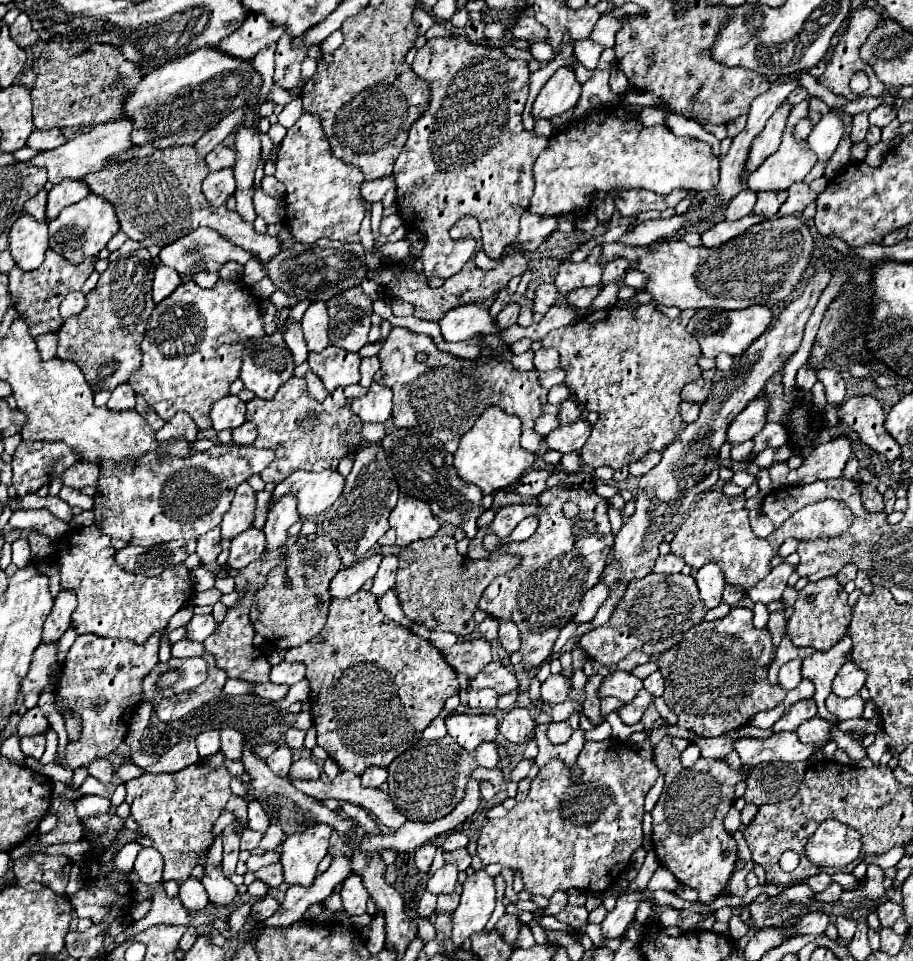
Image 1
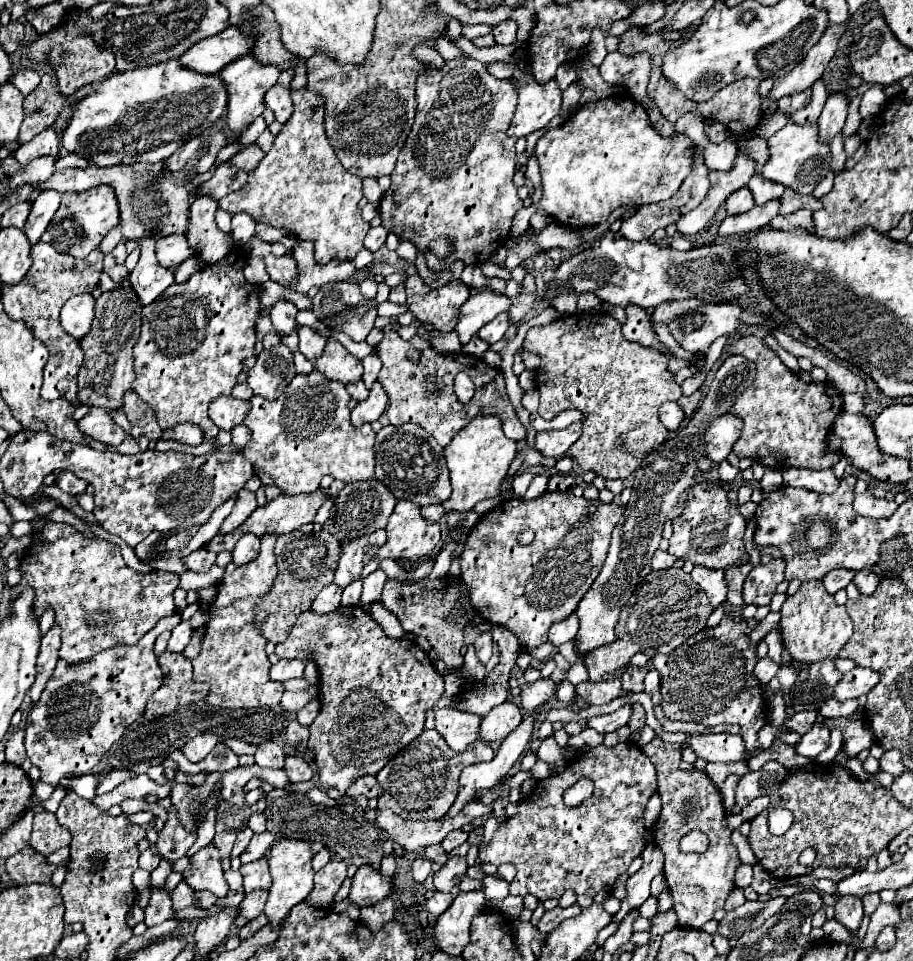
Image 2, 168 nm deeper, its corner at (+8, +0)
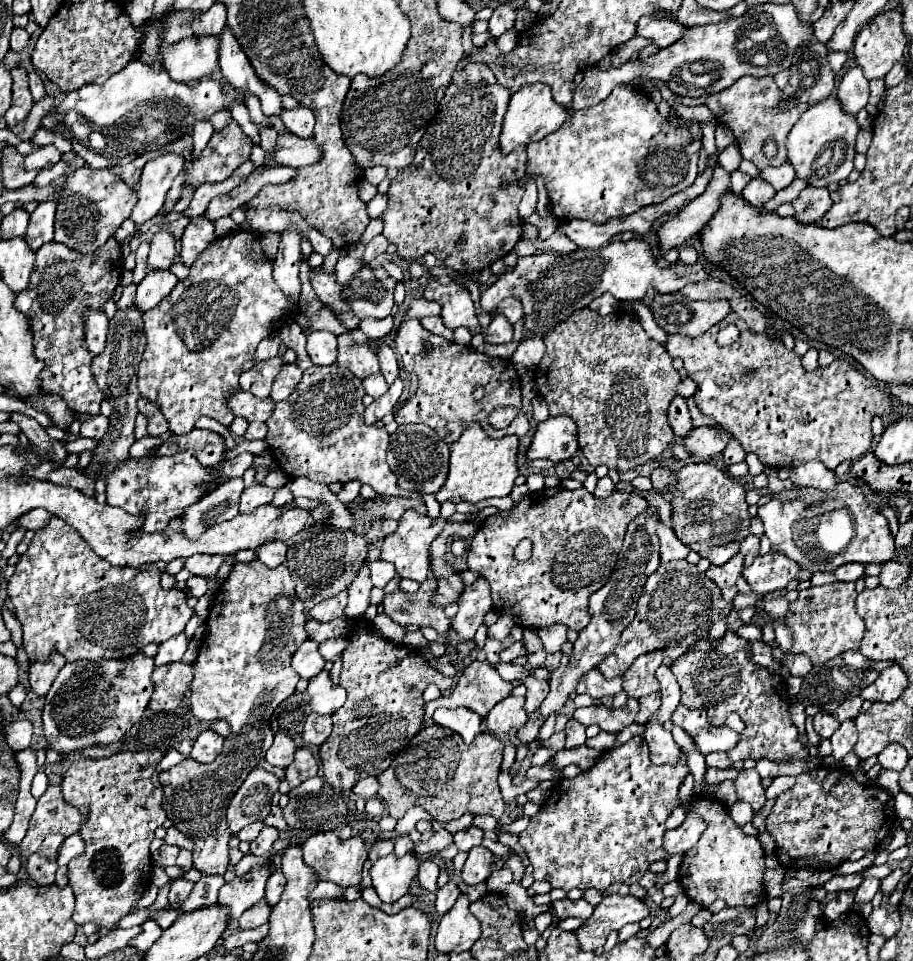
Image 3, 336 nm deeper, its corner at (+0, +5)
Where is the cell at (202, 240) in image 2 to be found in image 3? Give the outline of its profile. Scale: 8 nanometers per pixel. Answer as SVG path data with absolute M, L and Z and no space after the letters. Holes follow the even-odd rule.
M205 214L191 218L183 236L181 236L181 262L191 266L211 242L215 242L215 222L209 220Z

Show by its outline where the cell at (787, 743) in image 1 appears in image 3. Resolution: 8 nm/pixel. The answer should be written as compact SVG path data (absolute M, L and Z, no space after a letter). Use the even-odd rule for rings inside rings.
M679 706L671 720L695 740L701 754L729 752L739 744L739 734L727 726L711 726L705 718L705 710L689 710Z

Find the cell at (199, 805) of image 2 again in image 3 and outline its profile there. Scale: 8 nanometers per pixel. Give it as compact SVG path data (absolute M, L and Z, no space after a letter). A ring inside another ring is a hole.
M261 562L235 564L229 578L223 582L219 592L215 594L213 608L205 622L207 636L199 648L199 656L193 662L195 678L191 682L191 710L199 720L215 720L223 718L231 724L231 736L225 738L223 752L211 764L193 762L191 758L173 766L159 774L159 782L165 792L165 812L167 818L173 820L175 828L181 830L195 842L193 848L193 866L203 874L225 874L229 866L229 830L225 820L227 804L233 794L245 782L247 774L257 768L259 760L265 758L265 750L273 742L273 732L269 728L269 718L273 710L295 692L295 684L299 682L299 674L289 670L289 656L297 650L297 646L307 640L305 632L305 616L303 602L295 596L295 584L285 564L277 568L267 568Z

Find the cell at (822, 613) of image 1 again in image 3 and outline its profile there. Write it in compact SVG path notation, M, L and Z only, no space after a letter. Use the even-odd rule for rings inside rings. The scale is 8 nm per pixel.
M833 582L833 584L811 586L807 590L801 590L799 598L791 602L787 614L787 624L795 636L795 644L791 652L803 652L811 658L813 664L821 664L845 650L859 648L865 632L865 622L855 612L855 604L853 604L855 596L857 592L853 582Z

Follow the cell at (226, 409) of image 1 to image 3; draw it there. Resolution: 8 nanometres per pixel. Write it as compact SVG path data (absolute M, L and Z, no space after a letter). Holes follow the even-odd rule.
M237 390L233 392L229 398L227 398L227 408L235 414L235 416L241 416L245 418L247 422L257 422L257 420L267 420L269 414L273 412L273 406L275 402L271 398L255 398L253 394L249 392L243 392L243 390Z

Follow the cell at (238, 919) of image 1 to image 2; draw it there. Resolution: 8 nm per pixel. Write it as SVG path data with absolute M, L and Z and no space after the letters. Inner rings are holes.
M251 891L251 893L245 893L245 899L241 901L241 909L239 909L239 915L241 917L247 917L247 919L257 919L257 915L263 913L265 909L265 901L267 901L267 893L269 891Z

